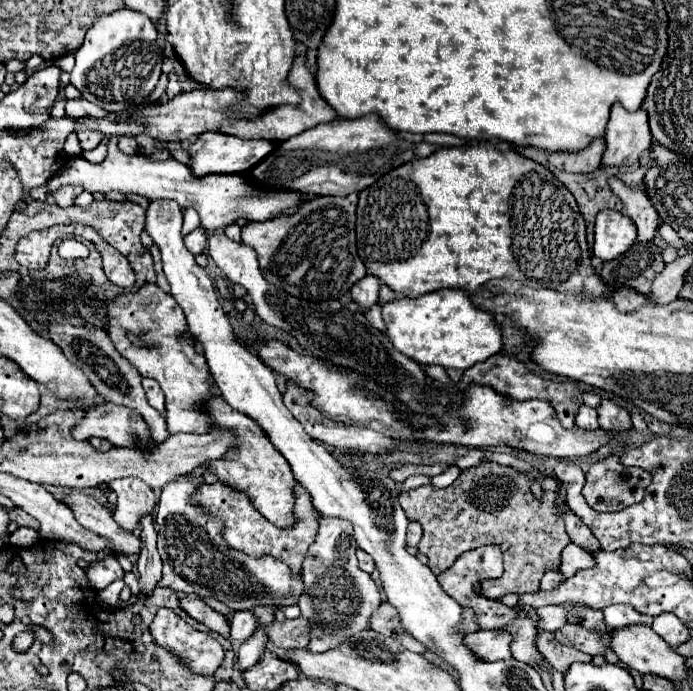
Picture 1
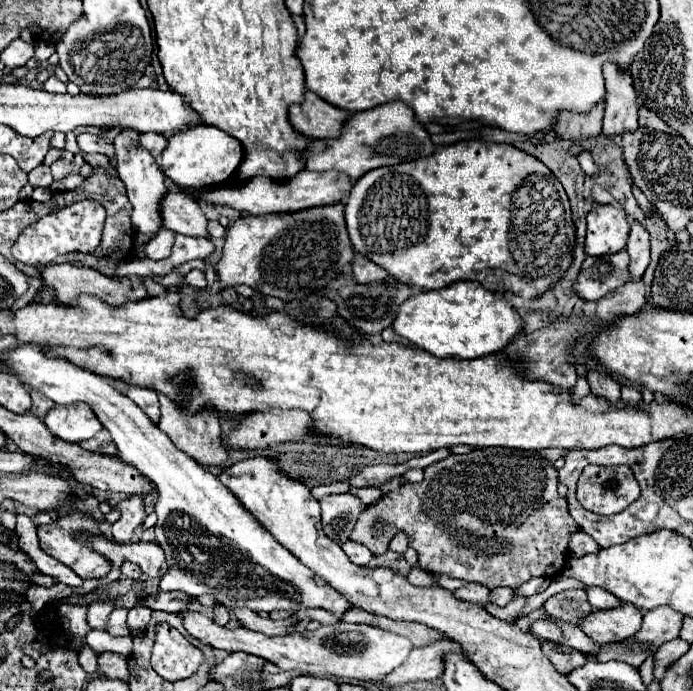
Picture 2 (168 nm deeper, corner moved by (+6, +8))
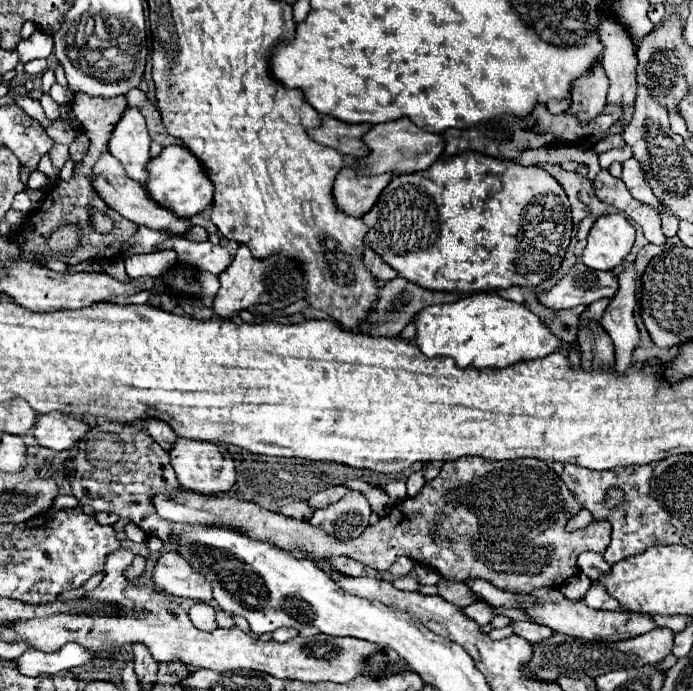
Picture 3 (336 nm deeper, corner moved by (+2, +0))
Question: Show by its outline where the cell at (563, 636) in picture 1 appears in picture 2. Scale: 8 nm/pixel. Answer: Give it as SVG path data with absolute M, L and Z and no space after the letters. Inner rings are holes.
M539 619L531 623L531 631L545 641L561 641L563 639L563 631L551 621L551 619Z

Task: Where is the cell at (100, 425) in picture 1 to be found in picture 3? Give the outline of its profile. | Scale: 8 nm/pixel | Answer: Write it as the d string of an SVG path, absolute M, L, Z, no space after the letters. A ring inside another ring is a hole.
M51 411L47 415L39 415L33 437L39 447L65 451L75 447L79 439L87 435L87 431L89 431L89 425L85 425L83 421L63 415L61 411Z

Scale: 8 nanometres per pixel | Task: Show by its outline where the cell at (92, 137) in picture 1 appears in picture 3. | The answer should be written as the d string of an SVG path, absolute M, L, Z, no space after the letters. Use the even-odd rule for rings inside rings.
M105 151L97 163L93 165L93 171L91 171L91 185L93 189L97 191L97 195L105 201L105 205L113 211L117 211L119 215L123 215L125 219L131 219L133 223L137 225L145 225L145 227L153 227L155 231L157 229L169 229L173 231L175 235L179 235L181 231L189 229L191 223L187 219L181 219L177 215L173 215L171 211L163 211L163 207L157 207L157 203L151 203L151 199L147 197L147 191L143 189L141 183L137 183L135 179L127 177L123 165L109 153Z

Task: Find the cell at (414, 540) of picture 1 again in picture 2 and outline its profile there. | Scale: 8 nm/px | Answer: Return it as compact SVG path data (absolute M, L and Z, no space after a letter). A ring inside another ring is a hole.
M397 531L389 543L389 549L397 553L405 553L409 549L409 535L405 535L405 531Z

